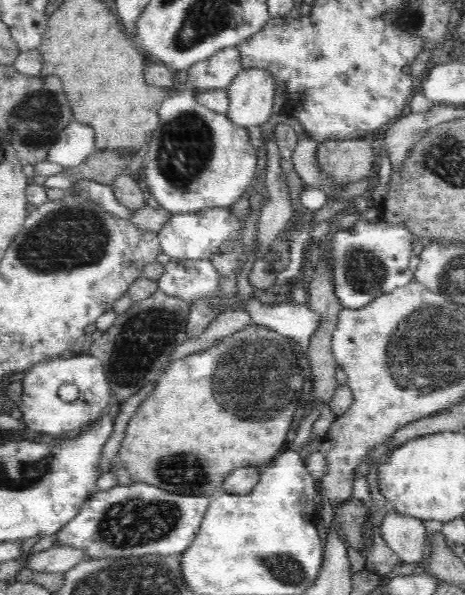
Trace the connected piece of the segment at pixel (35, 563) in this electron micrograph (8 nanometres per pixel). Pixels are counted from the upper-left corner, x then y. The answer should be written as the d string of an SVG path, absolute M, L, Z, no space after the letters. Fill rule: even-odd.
M53 546L47 550L28 555L25 568L34 572L68 572L83 559L84 549L76 546Z

